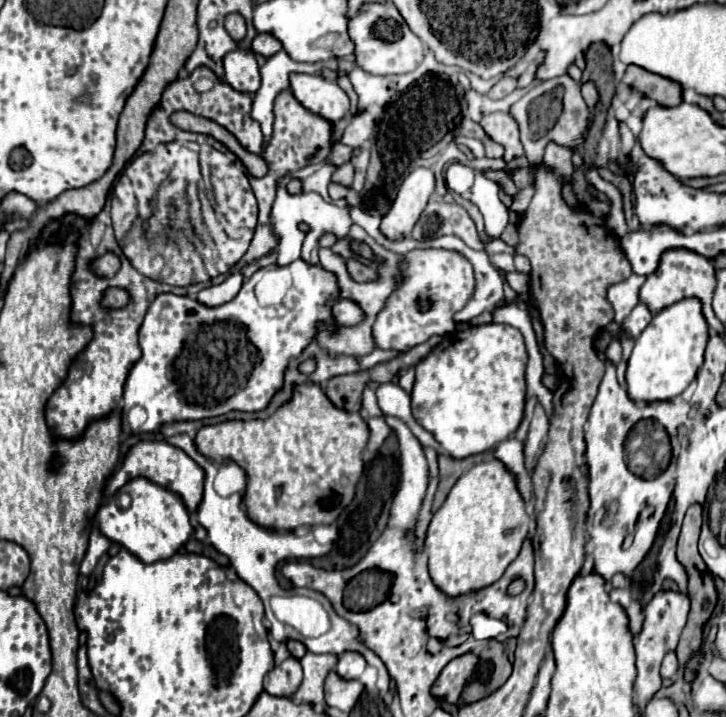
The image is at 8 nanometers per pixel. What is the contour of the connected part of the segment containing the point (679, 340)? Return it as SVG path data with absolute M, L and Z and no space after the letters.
M683 299L683 303L673 303L671 307L667 307L667 311L659 311L659 315L653 315L653 321L637 337L627 363L625 381L629 399L635 403L653 403L673 399L681 391L685 391L703 365L707 337L707 323L695 299Z

